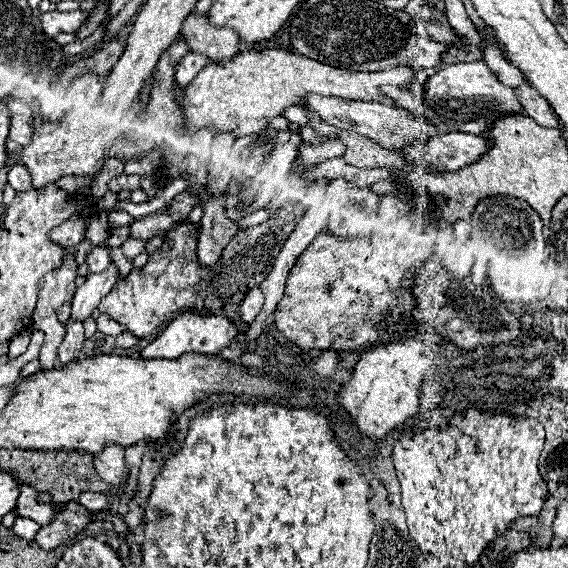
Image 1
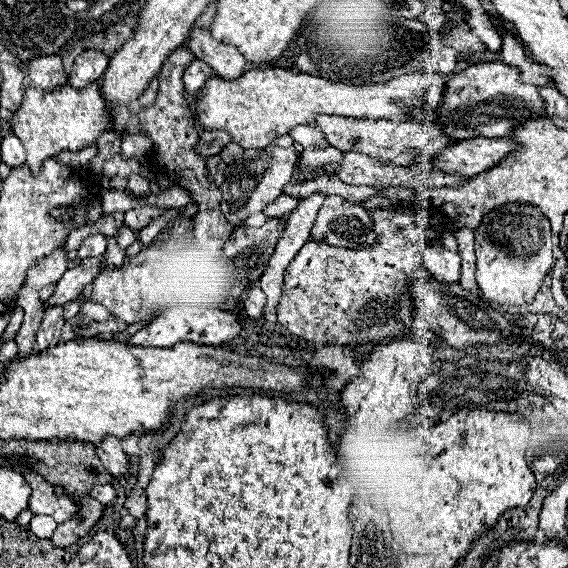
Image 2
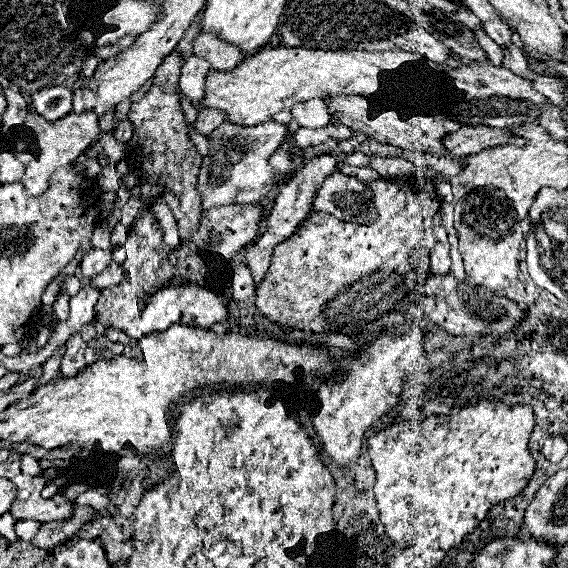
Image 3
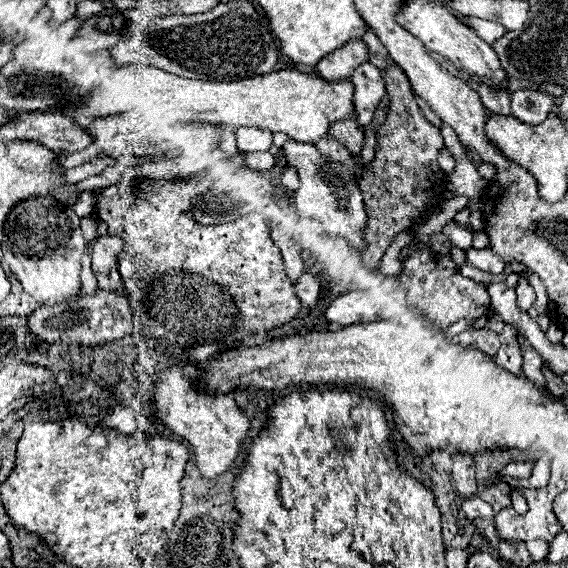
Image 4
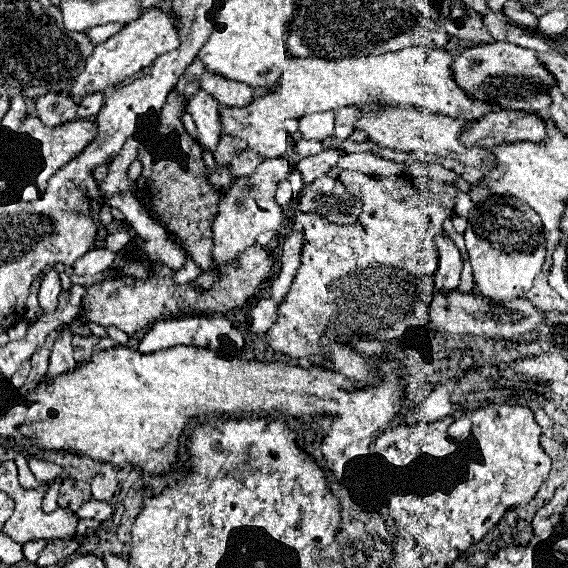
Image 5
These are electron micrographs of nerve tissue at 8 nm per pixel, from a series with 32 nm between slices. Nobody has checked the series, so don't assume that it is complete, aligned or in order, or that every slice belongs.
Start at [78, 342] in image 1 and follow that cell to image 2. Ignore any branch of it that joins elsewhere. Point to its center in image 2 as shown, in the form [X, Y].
[49, 335]

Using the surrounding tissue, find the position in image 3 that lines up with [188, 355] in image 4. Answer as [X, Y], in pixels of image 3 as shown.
[364, 344]

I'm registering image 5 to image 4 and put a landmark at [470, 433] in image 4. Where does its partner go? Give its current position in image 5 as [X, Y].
[96, 441]

